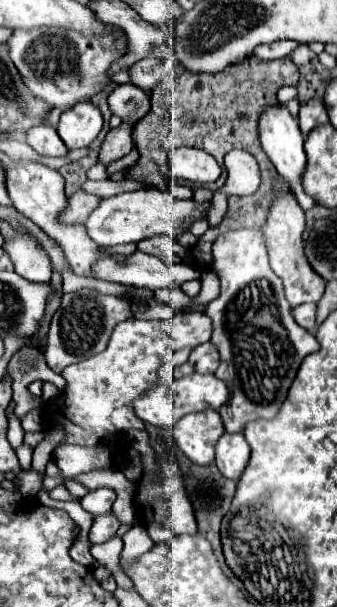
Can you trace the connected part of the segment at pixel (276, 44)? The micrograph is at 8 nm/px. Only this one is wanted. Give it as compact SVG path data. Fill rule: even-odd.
M273 41L273 43L263 43L263 45L257 45L249 57L265 59L265 61L281 59L281 57L291 55L291 51L293 51L295 47L297 47L295 41Z

